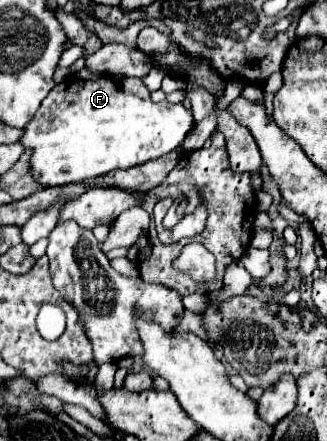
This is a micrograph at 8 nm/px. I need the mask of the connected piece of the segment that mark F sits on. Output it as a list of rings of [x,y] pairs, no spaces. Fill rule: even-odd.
[[[83,68],[77,74],[71,74],[63,84],[57,84],[47,98],[41,102],[37,114],[31,118],[31,122],[23,128],[21,144],[23,148],[31,150],[29,158],[29,170],[35,182],[41,186],[63,186],[71,182],[85,182],[89,178],[103,176],[117,168],[133,168],[139,164],[145,164],[153,158],[159,158],[167,152],[173,152],[181,146],[185,134],[193,128],[193,116],[191,110],[187,110],[181,104],[169,104],[143,100],[135,94],[123,92],[121,84],[101,72],[93,72],[89,68]]]

